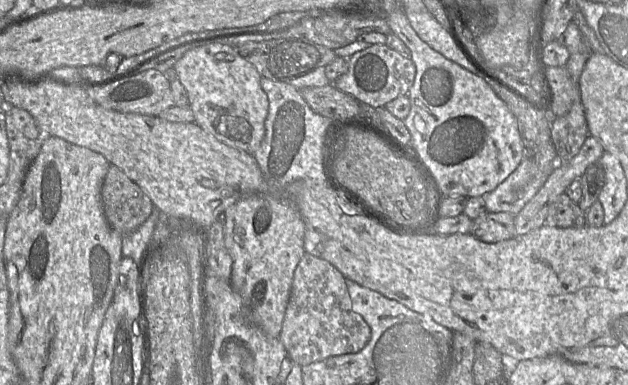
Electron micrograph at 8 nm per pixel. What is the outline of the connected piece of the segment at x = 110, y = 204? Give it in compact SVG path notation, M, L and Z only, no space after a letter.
M115 165L104 178L101 201L106 219L122 235L142 225L154 208L145 191Z

